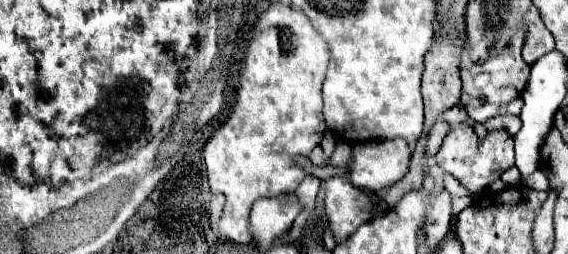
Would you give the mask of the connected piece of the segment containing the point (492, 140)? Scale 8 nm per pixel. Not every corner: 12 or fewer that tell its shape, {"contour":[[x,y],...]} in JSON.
{"contour":[[460,123],[436,161],[478,193],[514,165],[508,131]]}

